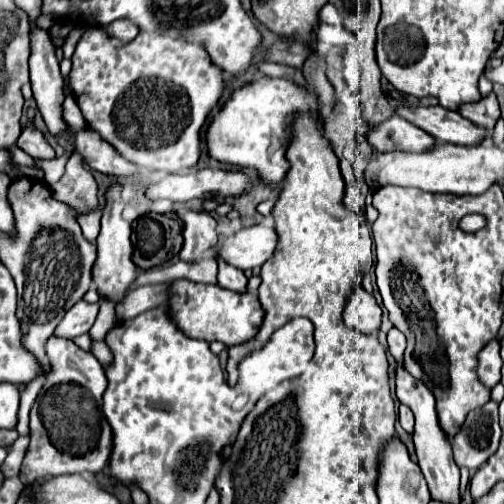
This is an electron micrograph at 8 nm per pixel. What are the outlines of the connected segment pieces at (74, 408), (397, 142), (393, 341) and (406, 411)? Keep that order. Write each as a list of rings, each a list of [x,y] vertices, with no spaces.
[[[52,335],[46,343],[46,355],[54,369],[46,375],[44,389],[38,397],[38,409],[30,411],[30,445],[22,463],[20,479],[24,485],[40,477],[54,477],[64,473],[100,473],[108,467],[112,455],[112,429],[102,413],[102,395],[106,391],[106,373],[92,353],[82,351],[72,339]]]
[[[392,115],[388,121],[378,125],[368,133],[368,141],[376,151],[406,151],[406,153],[424,153],[430,151],[436,141],[426,131],[414,127],[400,115]]]
[[[394,327],[388,331],[388,349],[396,361],[402,361],[404,351],[406,351],[406,337],[400,331],[396,331]]]
[[[400,405],[398,407],[398,415],[400,415],[402,429],[408,431],[408,433],[412,433],[414,431],[414,413],[412,413],[412,409],[406,407],[406,405]]]

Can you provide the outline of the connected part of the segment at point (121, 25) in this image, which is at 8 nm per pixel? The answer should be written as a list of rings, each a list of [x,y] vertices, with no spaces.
[[[116,19],[114,23],[108,25],[110,35],[114,35],[114,39],[126,43],[128,39],[134,39],[138,35],[138,25],[128,21],[128,19]]]

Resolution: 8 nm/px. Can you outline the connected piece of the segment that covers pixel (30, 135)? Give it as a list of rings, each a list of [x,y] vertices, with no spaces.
[[[32,123],[22,127],[22,135],[18,137],[18,147],[24,149],[30,157],[54,159],[54,149],[48,145],[48,141],[44,139],[42,131],[36,129]]]

